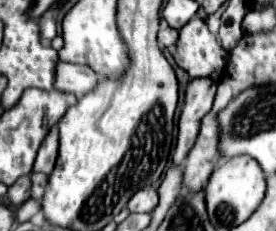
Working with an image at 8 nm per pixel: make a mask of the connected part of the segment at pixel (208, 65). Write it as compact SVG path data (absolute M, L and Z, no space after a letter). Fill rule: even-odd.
M194 16L182 30L180 30L180 38L176 42L176 52L174 52L174 60L176 64L186 70L190 74L190 78L210 78L214 72L218 70L224 70L226 66L226 56L228 52L222 50L220 42L218 42L218 36L212 34L208 30L208 24Z

